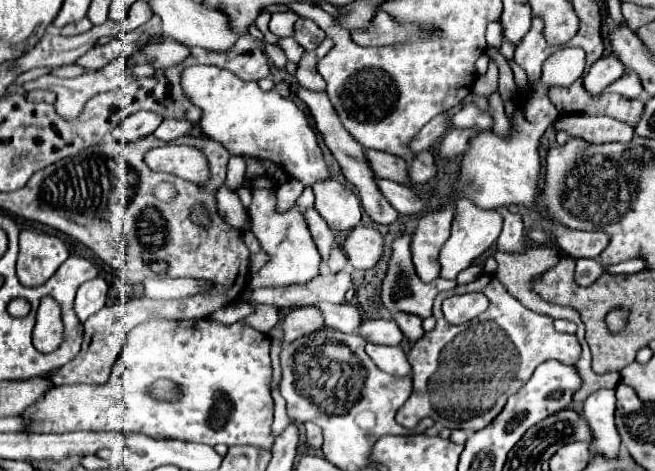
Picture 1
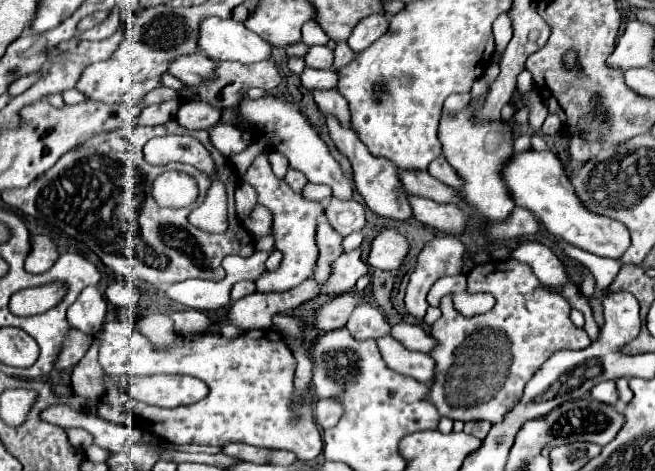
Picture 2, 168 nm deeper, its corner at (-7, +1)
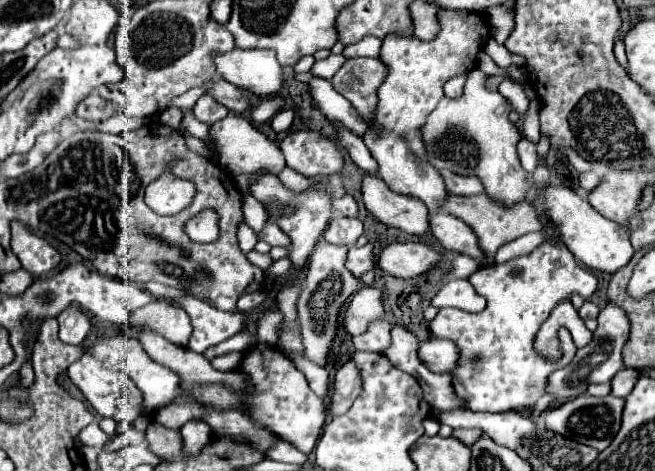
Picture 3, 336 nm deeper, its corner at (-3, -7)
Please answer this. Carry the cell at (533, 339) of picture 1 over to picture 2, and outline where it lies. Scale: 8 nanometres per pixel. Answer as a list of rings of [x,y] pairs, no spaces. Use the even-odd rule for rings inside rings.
[[[515,258],[507,260],[491,260],[473,266],[467,272],[469,292],[489,292],[495,294],[495,306],[487,314],[481,316],[459,316],[453,306],[451,296],[441,298],[441,318],[431,326],[431,336],[437,340],[437,348],[431,352],[431,358],[437,362],[435,368],[435,384],[429,392],[429,400],[435,402],[441,416],[451,420],[489,420],[501,422],[505,414],[521,400],[525,384],[531,376],[543,366],[545,360],[557,350],[581,350],[591,344],[587,332],[577,328],[569,320],[571,308],[565,306],[561,296],[553,296],[549,288],[545,288],[539,278],[533,274],[529,264],[523,264]]]

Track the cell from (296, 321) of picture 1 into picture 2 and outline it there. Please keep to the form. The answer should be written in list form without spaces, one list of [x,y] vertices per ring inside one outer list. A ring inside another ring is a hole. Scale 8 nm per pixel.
[[[351,292],[335,296],[327,304],[323,304],[321,310],[317,312],[315,328],[323,330],[323,332],[343,328],[347,324],[347,320],[349,320],[351,312],[355,310],[355,304],[359,304],[359,302],[361,302],[361,296],[355,296]]]

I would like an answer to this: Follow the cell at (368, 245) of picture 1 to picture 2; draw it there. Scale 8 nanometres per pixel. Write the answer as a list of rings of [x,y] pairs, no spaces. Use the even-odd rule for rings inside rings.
[[[385,228],[371,244],[369,266],[379,270],[397,270],[409,254],[409,242],[397,230]]]

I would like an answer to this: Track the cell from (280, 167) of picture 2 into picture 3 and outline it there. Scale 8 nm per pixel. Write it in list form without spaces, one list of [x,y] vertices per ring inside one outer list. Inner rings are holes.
[[[229,114],[225,120],[215,122],[215,126],[211,126],[211,136],[217,142],[221,168],[231,172],[233,176],[245,174],[245,162],[247,162],[247,172],[251,172],[251,174],[267,170],[269,174],[279,176],[279,172],[285,168],[285,158],[283,158],[283,152],[279,150],[279,146],[273,144],[267,136],[263,136],[259,130],[255,130],[249,124],[249,120],[245,120],[241,116]],[[245,150],[247,150],[247,158],[245,158]]]

